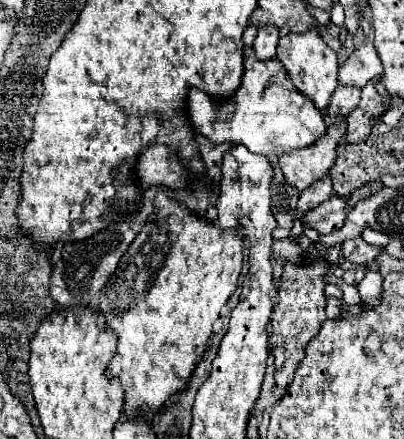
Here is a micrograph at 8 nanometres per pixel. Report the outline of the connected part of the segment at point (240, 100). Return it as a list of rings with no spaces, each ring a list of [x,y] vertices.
[[[252,47],[244,49],[242,85],[232,99],[214,103],[200,89],[192,89],[186,107],[196,133],[214,143],[242,143],[260,155],[282,155],[292,149],[304,149],[326,133],[322,113],[310,99],[294,89],[282,63],[278,59],[258,61]]]

